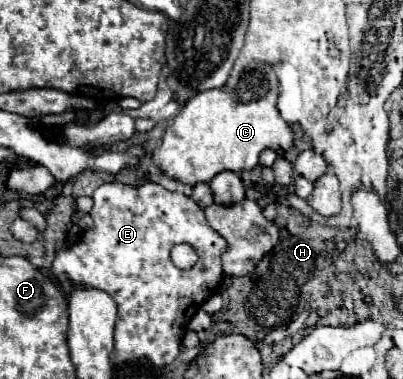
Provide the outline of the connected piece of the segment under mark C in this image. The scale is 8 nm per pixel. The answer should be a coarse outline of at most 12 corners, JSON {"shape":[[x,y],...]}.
{"shape":[[277,64],[193,96],[153,162],[193,186],[295,146]]}

